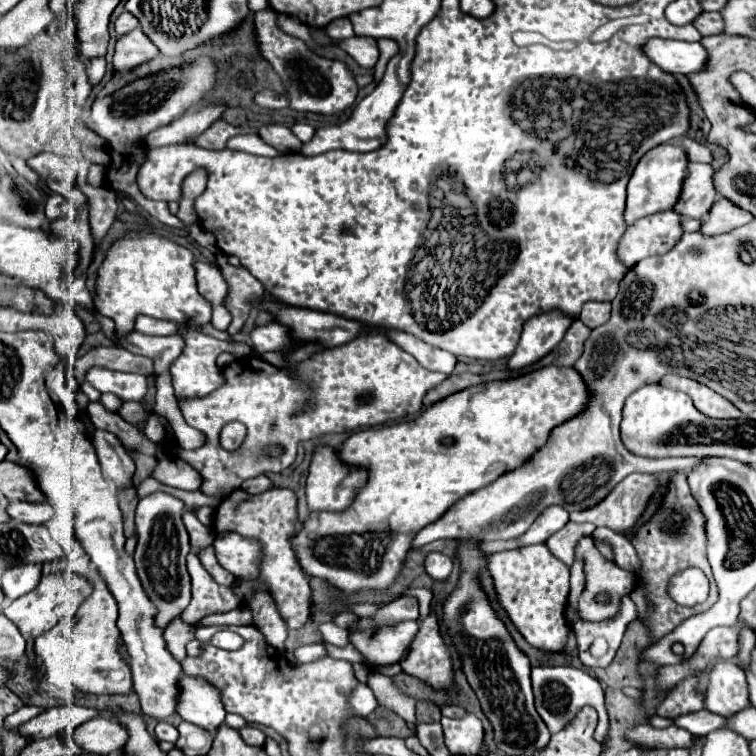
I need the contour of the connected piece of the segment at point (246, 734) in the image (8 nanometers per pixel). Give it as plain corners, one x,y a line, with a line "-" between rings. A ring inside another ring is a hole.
253,726
241,728
241,738
243,738
249,746
259,746
259,748
263,748
263,746
265,746
265,740
267,740
267,736
265,736
259,728
253,728

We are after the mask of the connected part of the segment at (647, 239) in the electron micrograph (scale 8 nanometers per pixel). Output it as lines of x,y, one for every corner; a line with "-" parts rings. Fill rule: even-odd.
673,210
645,216
631,224
619,240
617,258
631,268
647,256
667,254
683,236
681,216

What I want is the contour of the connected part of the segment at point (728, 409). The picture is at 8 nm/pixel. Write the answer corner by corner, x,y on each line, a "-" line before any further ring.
667,374
659,380
661,386
673,388
673,390
683,390
685,394
691,396
693,404
701,414
707,418
719,418
719,420
729,420
729,418
741,418
741,410
735,408
729,400
713,392
711,388
705,388
705,384
699,384
695,380
677,376
677,374

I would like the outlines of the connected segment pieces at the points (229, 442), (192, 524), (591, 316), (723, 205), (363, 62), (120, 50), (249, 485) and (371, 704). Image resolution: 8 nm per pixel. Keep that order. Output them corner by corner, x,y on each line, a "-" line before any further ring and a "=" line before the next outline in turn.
229,422
225,428
222,428
220,433
221,447
230,452
238,450
243,438
245,438
245,434
247,434
245,424
=
187,510
183,514
183,520
185,520
185,526
187,526
187,532
191,536
191,546
193,546
193,552
199,552
201,548
209,546
213,540
215,540
215,532
213,528
205,528
197,516
195,516
195,510
=
585,302
579,318
589,328
597,328
597,326
601,326
609,320
609,314
611,314
611,304
609,302
=
721,198
717,204
713,204
709,216
705,218
705,222
701,226
701,232
705,232
705,234
731,232
731,230
735,230
751,220
753,220
753,214
745,212
743,208
739,208
731,200
=
353,36
349,40
343,40
339,44
339,48
343,48
347,54
353,56
353,60
361,66
361,68
375,68
377,60
379,60
379,50
377,50
377,42
373,38
361,38
361,36
=
135,28
133,32
129,32
117,40
113,66
115,66
115,70
131,70
131,68
155,58
157,52
159,52
157,46
141,32
141,28
=
261,474
261,476
257,476
257,478
245,480
245,482
241,484
241,488
243,488
245,492
249,492
249,494
261,494
261,492
271,490
271,488
273,488
273,482
271,482
265,474
=
359,684
359,688
351,696
351,704
359,716
369,716
377,708
377,700
367,684

